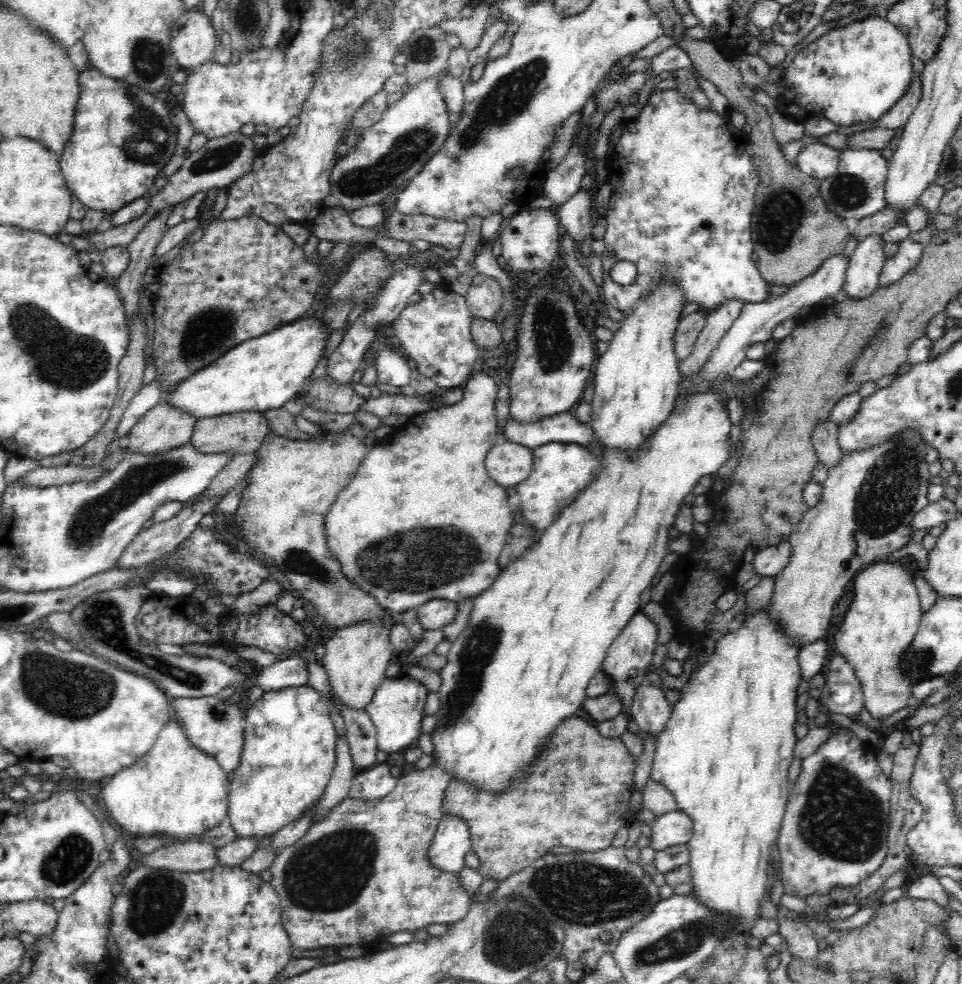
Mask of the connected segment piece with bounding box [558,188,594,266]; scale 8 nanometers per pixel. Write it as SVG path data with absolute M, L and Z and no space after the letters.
M577 190L566 202L563 202L558 212L559 222L564 231L568 232L574 241L582 247L584 257L587 257L587 263L590 264L589 256L592 252L591 244L594 241L592 237L592 228L590 225L590 210L592 210L592 196L590 190Z

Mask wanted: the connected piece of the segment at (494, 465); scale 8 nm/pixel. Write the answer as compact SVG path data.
M508 440L497 441L485 459L485 468L489 478L505 488L516 487L529 478L532 464L532 450Z

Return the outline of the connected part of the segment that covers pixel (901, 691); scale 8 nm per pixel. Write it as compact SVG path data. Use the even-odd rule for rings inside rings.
M876 559L856 573L853 583L854 600L834 635L835 652L854 669L864 694L864 707L872 718L881 721L906 707L912 696L914 684L903 677L899 662L904 649L913 641L923 611L914 578L898 559Z

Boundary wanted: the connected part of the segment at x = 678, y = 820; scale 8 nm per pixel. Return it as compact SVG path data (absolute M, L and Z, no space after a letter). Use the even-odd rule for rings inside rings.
M678 809L661 814L651 824L649 844L659 851L672 845L688 842L692 838L692 819Z

